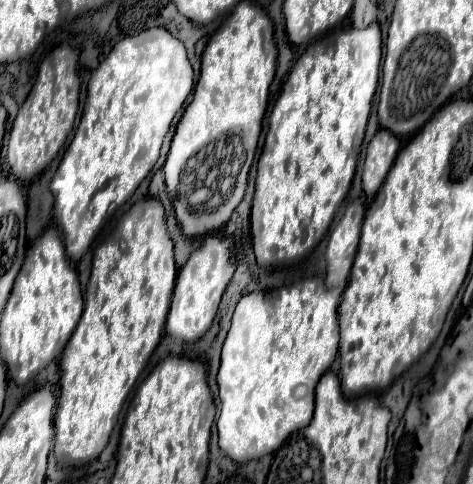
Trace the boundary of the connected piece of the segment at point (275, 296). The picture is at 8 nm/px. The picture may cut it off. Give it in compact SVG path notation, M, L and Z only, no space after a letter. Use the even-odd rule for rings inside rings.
M311 276L287 288L245 294L231 318L221 368L217 374L221 414L217 420L219 448L235 462L249 462L275 452L289 434L305 428L313 418L315 384L337 356L339 348L339 316L337 306L343 288L327 288L321 276Z

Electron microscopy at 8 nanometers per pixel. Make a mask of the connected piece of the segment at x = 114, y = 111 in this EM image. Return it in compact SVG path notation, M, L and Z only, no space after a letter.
M147 28L139 34L119 40L109 52L109 56L91 74L83 118L51 180L51 192L55 194L55 222L65 236L67 256L73 262L77 262L87 252L89 244L94 241L105 220L123 202L129 200L129 196L137 190L143 178L151 172L159 158L159 150L171 126L171 120L175 118L191 90L193 68L187 58L185 46L183 42L173 38L165 28Z

